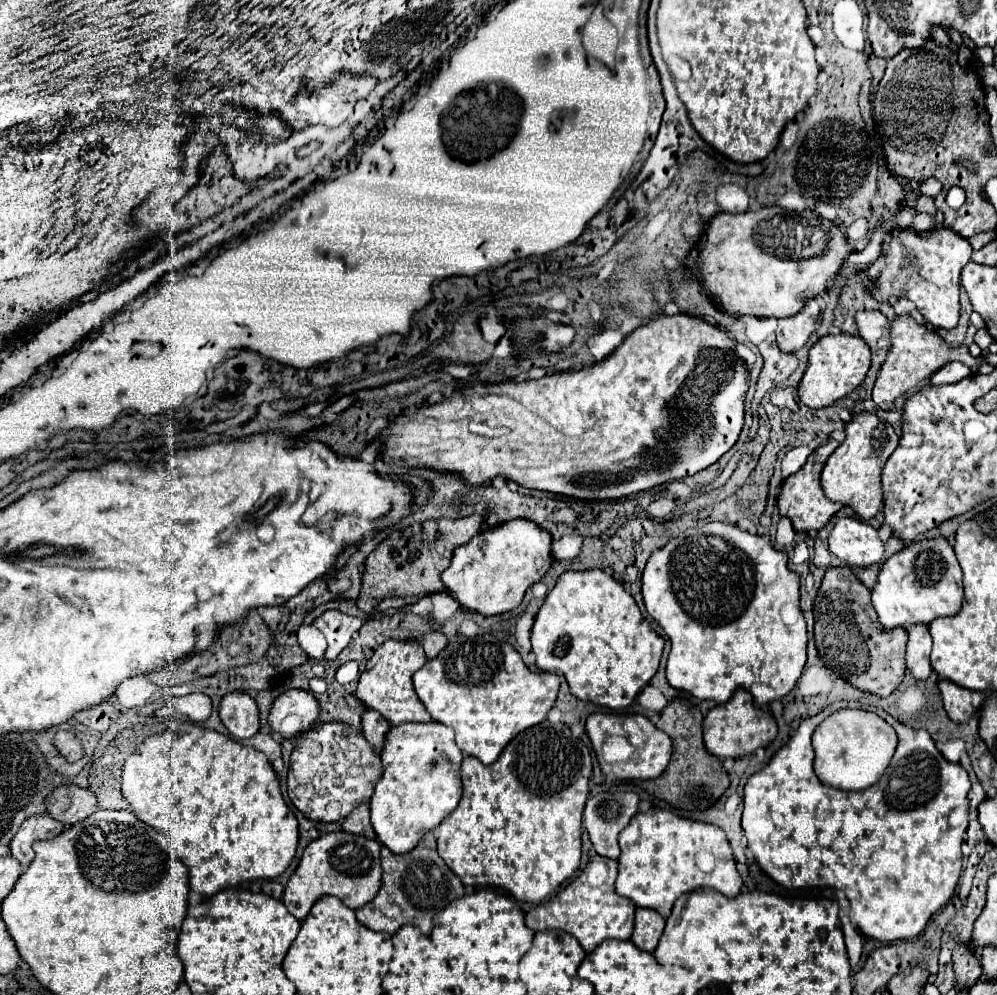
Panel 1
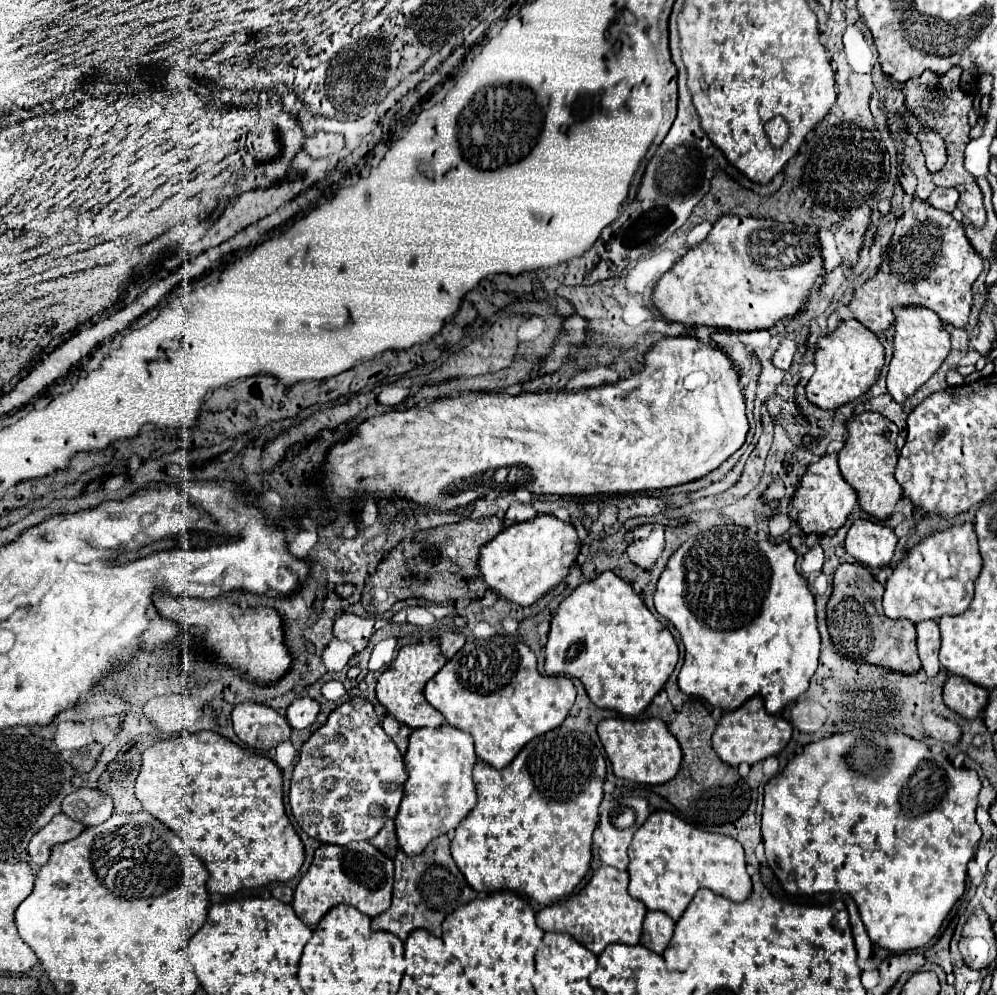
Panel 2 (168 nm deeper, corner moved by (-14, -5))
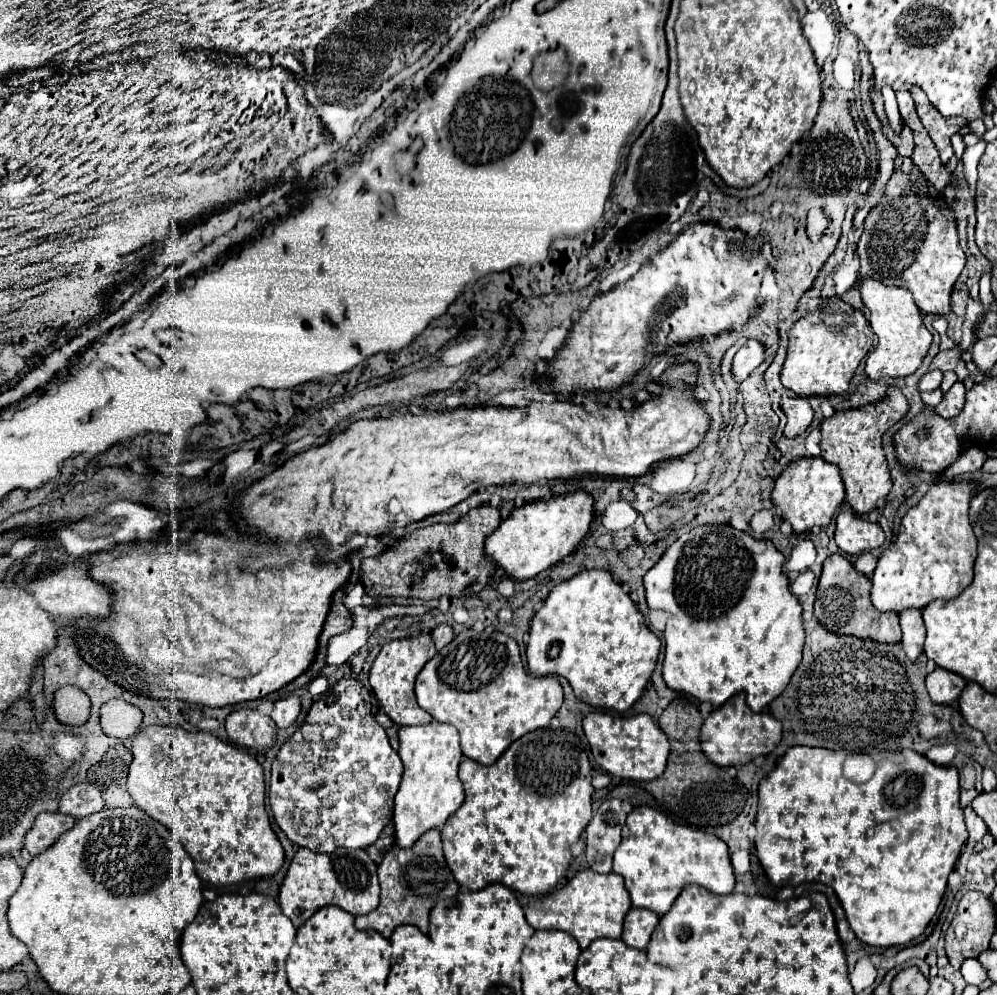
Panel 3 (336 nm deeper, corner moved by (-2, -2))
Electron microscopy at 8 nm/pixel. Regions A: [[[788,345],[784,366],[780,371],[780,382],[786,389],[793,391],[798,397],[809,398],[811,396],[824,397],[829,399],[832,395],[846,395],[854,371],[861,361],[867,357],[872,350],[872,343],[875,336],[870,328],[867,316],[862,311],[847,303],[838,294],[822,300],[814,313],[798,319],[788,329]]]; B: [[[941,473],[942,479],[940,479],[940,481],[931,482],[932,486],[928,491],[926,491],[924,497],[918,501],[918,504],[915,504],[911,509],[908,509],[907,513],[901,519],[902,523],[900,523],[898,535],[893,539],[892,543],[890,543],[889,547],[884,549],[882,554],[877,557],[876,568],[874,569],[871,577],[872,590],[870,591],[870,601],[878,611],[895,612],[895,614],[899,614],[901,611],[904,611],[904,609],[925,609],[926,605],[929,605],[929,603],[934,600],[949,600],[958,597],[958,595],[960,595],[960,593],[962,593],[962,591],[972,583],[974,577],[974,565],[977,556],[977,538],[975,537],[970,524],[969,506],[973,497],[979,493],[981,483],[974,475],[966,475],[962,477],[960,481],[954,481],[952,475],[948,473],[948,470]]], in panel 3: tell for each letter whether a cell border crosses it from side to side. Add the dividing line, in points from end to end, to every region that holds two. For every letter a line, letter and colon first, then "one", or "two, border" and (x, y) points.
A: one
B: one

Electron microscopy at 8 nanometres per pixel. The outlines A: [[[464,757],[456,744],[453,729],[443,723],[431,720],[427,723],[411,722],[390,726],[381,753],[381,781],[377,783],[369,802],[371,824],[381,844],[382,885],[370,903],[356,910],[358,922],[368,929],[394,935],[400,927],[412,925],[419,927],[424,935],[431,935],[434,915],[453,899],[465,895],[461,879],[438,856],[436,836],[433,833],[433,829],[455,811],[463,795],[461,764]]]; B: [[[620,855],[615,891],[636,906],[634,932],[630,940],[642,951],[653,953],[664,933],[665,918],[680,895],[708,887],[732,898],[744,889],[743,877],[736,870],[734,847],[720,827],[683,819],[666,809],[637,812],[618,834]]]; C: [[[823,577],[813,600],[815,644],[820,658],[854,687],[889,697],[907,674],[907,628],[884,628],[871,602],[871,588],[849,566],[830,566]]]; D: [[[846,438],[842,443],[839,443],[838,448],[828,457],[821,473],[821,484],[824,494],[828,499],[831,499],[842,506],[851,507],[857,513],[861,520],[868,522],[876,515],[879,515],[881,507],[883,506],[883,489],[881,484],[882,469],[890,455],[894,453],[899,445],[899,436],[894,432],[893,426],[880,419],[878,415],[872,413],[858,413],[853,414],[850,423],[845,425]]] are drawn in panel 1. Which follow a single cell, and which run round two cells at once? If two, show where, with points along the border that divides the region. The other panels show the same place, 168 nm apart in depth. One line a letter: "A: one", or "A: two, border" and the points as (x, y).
A: two, border (432, 830), (428, 830), (407, 852), (396, 853), (385, 845), (381, 846)
B: two, border (636, 908), (638, 906), (651, 908), (664, 918)
C: one
D: one

